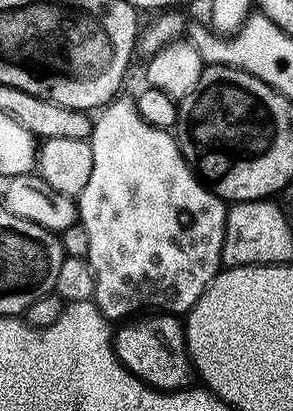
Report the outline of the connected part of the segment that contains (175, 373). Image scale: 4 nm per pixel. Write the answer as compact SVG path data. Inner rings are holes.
M150 313L145 317L131 318L119 327L122 328L119 331L117 328L112 335L114 354L140 381L144 381L150 387L155 387L158 391L180 391L191 386L192 364L189 355L186 354L186 333L183 320L177 314Z

